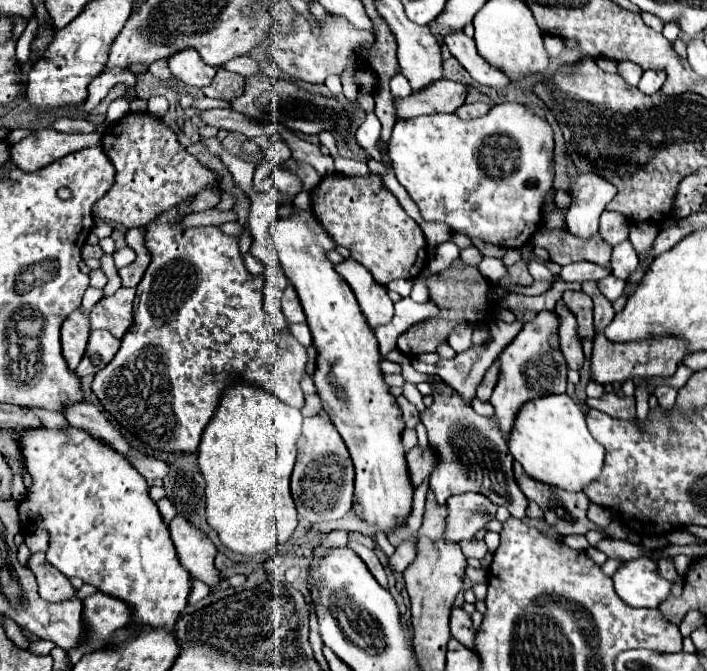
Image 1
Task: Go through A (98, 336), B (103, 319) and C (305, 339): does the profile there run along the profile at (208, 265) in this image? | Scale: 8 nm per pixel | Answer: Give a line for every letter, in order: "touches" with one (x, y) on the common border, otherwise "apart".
A: touches (110, 359)
B: touches (132, 314)
C: touches (298, 340)

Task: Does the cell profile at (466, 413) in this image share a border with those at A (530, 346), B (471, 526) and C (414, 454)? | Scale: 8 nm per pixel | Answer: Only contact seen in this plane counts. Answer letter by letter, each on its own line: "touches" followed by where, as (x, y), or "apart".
A: touches (498, 429)
B: touches (472, 491)
C: touches (439, 457)

